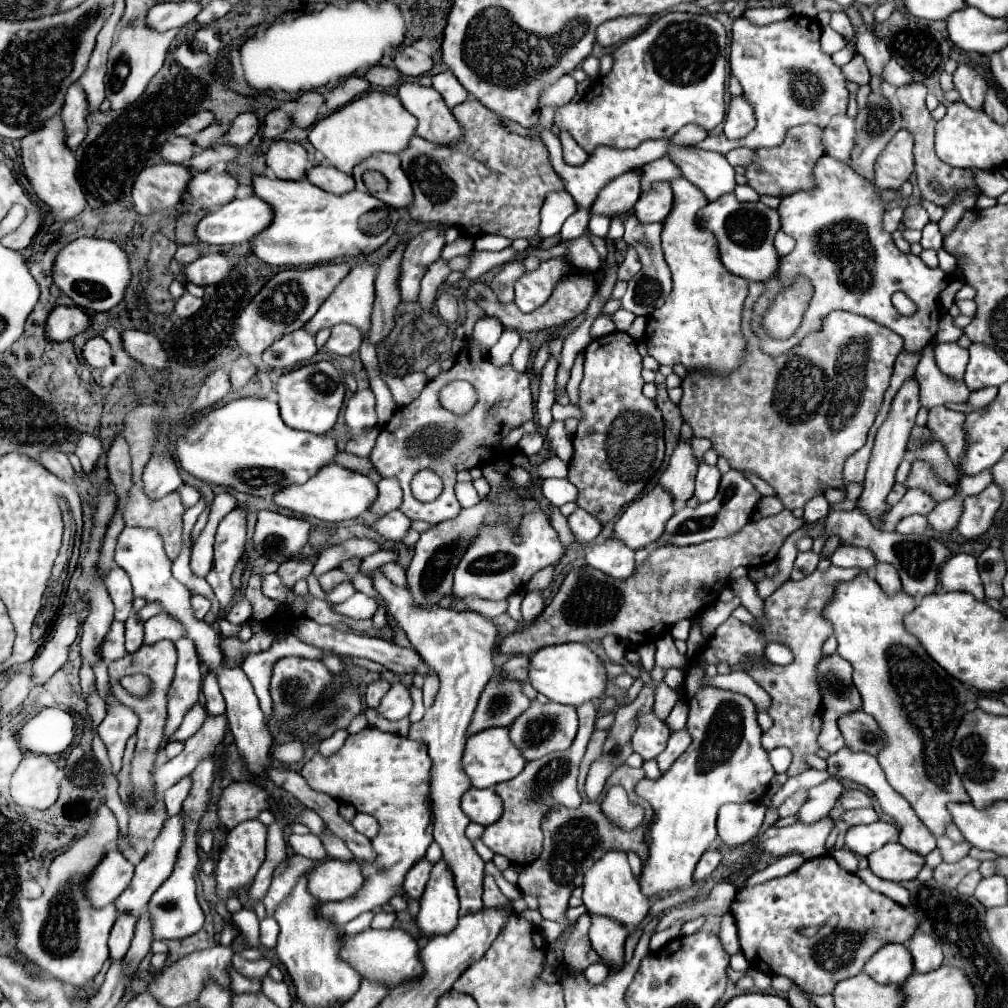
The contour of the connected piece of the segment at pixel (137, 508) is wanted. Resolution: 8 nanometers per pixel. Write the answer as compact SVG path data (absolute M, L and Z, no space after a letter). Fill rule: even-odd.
M132 486L124 510L124 520L128 526L156 530L162 536L166 556L174 560L180 554L182 546L182 514L184 506L178 492L150 502L148 496L142 492L142 486Z

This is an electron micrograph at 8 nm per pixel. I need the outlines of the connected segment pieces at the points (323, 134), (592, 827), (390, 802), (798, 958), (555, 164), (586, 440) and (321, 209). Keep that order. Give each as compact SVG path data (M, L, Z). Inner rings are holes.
M370 90L310 126L308 140L334 168L344 174L352 174L352 168L372 152L402 152L414 130L416 118L400 104L398 96Z
M595 734L593 739L590 739L586 753L580 762L578 775L578 788L582 792L584 802L578 808L574 808L574 810L570 810L570 808L556 808L556 810L548 812L548 816L544 816L544 824L542 824L544 850L542 850L542 856L534 864L524 868L520 872L520 878L518 878L518 888L524 894L532 894L534 896L534 892L536 892L538 902L540 902L540 914L546 920L552 920L552 922L558 922L558 924L566 922L568 898L570 898L570 894L572 894L572 890L576 886L582 886L584 872L588 868L592 868L596 864L596 860L600 860L600 856L604 856L608 850L618 848L622 852L636 852L642 862L648 860L648 844L646 844L646 838L644 838L644 830L652 822L652 814L654 814L652 806L650 804L644 806L646 818L644 818L640 828L634 828L632 832L622 832L614 824L610 824L606 820L606 816L600 812L598 800L594 804L584 794L585 781L589 772L588 768L590 768L592 760L598 759L601 755L601 753L595 752L602 752L602 750L593 750L591 748L593 747L593 741L595 741Z
M364 728L358 734L350 734L344 746L328 758L314 752L314 756L304 762L300 774L312 790L334 796L340 802L350 802L358 812L372 814L380 824L380 832L372 838L376 860L358 860L364 876L360 892L344 902L326 902L318 906L318 916L328 918L338 930L362 912L374 910L376 906L390 902L392 896L404 892L402 884L408 868L424 858L426 848L432 842L430 770L432 760L424 744L376 728Z
M818 856L812 860L806 860L798 870L790 872L788 876L768 880L764 884L756 884L752 888L742 888L736 892L730 912L736 918L738 928L738 940L742 946L742 952L752 968L764 972L764 974L778 974L794 980L804 992L808 994L830 994L832 988L846 978L852 978L862 972L864 964L872 958L874 952L878 952L882 946L890 942L908 942L914 932L918 930L916 914L910 908L904 908L890 900L888 896L870 890L856 874L846 872L832 856ZM832 916L838 916L838 924L830 926L828 920ZM816 926L820 932L814 934L814 938L802 936L796 930Z
M686 124L680 132L676 132L674 138L670 140L646 140L644 144L640 144L636 150L628 150L628 152L616 152L614 148L596 148L596 152L592 152L592 156L588 156L588 160L582 164L582 166L570 166L562 160L562 152L560 152L560 140L550 132L550 130L544 130L542 132L542 138L544 138L544 144L548 146L548 152L550 152L550 164L554 168L554 172L560 176L566 192L570 192L570 196L574 198L576 202L576 212L572 216L566 218L562 230L560 230L560 238L562 240L572 240L572 238L578 238L584 234L586 226L588 226L588 220L590 220L590 206L592 206L592 200L596 198L596 192L608 184L608 180L628 172L628 170L638 170L642 168L644 164L656 160L656 158L662 158L666 154L666 148L668 144L682 144L682 146L694 146L698 142L702 142L704 138L708 136L708 132L696 124Z
M614 332L614 334L606 334L606 336L600 336L600 338L594 338L594 340L590 342L590 346L586 348L586 352L584 352L584 378L582 378L582 382L580 382L580 402L578 402L578 406L580 406L582 412L584 412L584 420L578 424L576 434L574 434L574 454L572 460L570 460L568 480L578 488L578 496L580 496L580 498L576 500L576 504L578 504L582 510L586 510L586 512L590 512L592 516L596 516L598 520L602 520L602 524L610 522L626 504L630 504L630 502L644 490L644 486L646 486L648 480L656 474L656 470L660 468L662 458L664 458L664 436L662 436L664 424L662 424L662 416L660 416L660 410L656 408L654 400L648 400L648 398L642 396L644 380L642 380L640 372L642 372L642 356L640 356L638 350L636 350L636 340L630 338L626 332ZM616 418L618 418L618 430L612 430L612 424L614 424Z
M262 174L252 176L254 194L274 210L274 218L250 240L254 256L272 266L312 266L334 258L370 254L392 234L398 214L392 206L360 190L342 196L328 194L308 180L280 180Z

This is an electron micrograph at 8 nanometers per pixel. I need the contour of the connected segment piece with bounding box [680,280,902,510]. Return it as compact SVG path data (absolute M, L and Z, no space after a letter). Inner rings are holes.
M748 282L748 298L744 302L744 312L742 312L742 334L746 338L746 356L744 356L744 362L740 364L740 368L736 368L734 372L730 374L704 374L702 370L688 370L688 376L682 380L682 390L684 390L684 396L680 400L680 410L682 410L682 416L684 420L692 426L692 432L694 436L698 438L708 438L712 440L714 444L714 450L718 452L718 456L724 456L730 460L732 468L736 470L750 470L754 474L758 474L764 482L768 482L774 492L776 492L776 498L784 504L786 510L794 510L794 508L804 508L804 504L822 492L824 486L830 486L830 488L842 488L844 482L842 482L842 466L844 466L844 460L848 458L848 454L854 454L856 450L860 450L866 442L866 434L874 422L874 416L876 416L876 410L880 406L880 400L882 400L882 394L884 390L888 388L888 382L890 382L890 374L892 374L892 366L894 366L894 360L898 356L898 352L902 350L902 338L892 332L892 330L867 319L864 316L858 316L858 314L852 314L852 312L830 312L824 320L822 320L822 328L818 332L810 332L802 342L800 346L796 346L792 352L772 360L770 356L764 356L758 348L758 338L750 332L750 316L752 316L752 306L756 302L756 298L764 292L764 286L760 282Z

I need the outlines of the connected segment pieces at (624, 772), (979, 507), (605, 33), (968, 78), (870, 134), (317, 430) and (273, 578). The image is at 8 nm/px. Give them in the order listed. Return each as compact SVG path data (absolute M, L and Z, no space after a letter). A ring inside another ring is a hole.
M620 766L610 778L608 778L608 782L606 782L606 788L610 788L610 786L614 786L614 784L620 784L620 786L624 786L624 788L628 788L628 794L630 794L630 798L634 798L636 796L636 784L640 782L640 780L644 780L644 770L642 768L630 768L630 766Z
M990 484L984 492L976 496L966 496L962 502L962 514L958 522L958 532L966 538L976 538L984 534L998 508L1002 506L1004 490L998 484Z
M628 16L628 18L608 20L602 26L598 26L598 30L596 30L596 42L602 48L610 48L610 46L618 44L620 40L626 40L632 34L636 34L648 22L650 22L650 18L644 18L644 16Z
M960 64L954 72L954 88L960 92L960 98L966 106L982 110L984 108L984 96L986 96L986 80L978 76L970 66Z
M872 92L868 96L868 104L862 110L858 110L858 116L856 116L856 142L854 142L854 150L850 154L852 170L858 176L866 178L868 182L874 180L874 162L876 162L878 154L886 148L886 144L894 138L894 134L902 126L904 126L904 120L900 116L900 110L892 102L888 102L882 94Z
M314 362L282 374L276 382L276 394L280 416L286 426L320 436L326 434L338 418L344 402L344 380L332 362Z
M266 574L266 576L262 576L262 594L268 596L268 598L284 600L286 604L292 604L294 601L292 590L288 590L288 588L284 588L280 584L278 574Z

